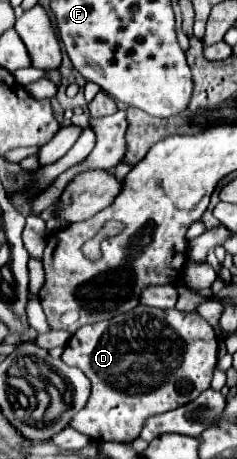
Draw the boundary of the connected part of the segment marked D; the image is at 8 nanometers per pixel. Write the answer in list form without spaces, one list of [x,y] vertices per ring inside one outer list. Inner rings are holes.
[[[137,305],[125,315],[81,327],[65,345],[61,359],[67,365],[79,367],[91,381],[89,401],[69,425],[95,441],[129,443],[139,437],[147,417],[177,409],[209,387],[213,365],[217,361],[217,347],[209,347],[209,341],[203,341],[203,317],[197,313],[183,313],[177,309],[163,311]]]

